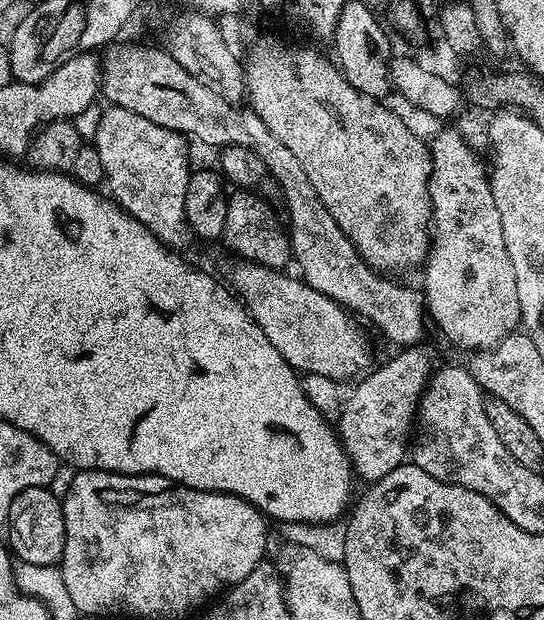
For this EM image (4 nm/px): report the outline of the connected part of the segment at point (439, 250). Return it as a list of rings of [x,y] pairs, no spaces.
[[[444,129],[433,141],[430,141],[430,152],[432,154],[432,178],[428,181],[430,187],[430,199],[432,200],[432,220],[430,232],[432,243],[428,251],[426,266],[423,268],[424,283],[422,290],[427,301],[427,316],[431,324],[440,328],[440,333],[452,345],[461,345],[469,351],[483,351],[494,349],[504,337],[517,332],[520,325],[520,308],[518,307],[518,282],[514,279],[514,263],[510,263],[510,254],[506,251],[506,239],[502,236],[502,219],[498,216],[498,207],[494,207],[494,195],[488,182],[486,165],[476,158],[476,153],[464,142],[464,137],[456,129]]]

